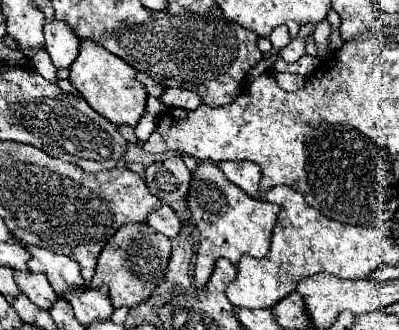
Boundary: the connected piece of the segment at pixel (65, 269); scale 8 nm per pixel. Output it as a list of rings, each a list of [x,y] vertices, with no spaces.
[[[24,245],[24,247],[28,251],[32,251],[32,259],[28,261],[30,271],[44,273],[58,297],[62,297],[68,289],[86,289],[88,287],[88,283],[80,275],[80,265],[76,261],[72,261],[64,255],[56,255],[48,249],[28,247],[28,245]]]

